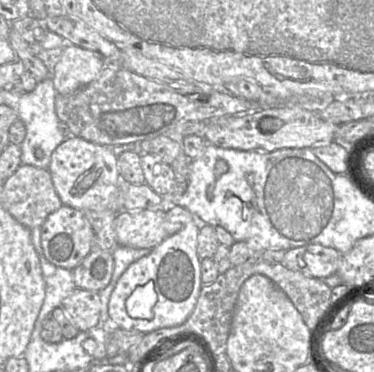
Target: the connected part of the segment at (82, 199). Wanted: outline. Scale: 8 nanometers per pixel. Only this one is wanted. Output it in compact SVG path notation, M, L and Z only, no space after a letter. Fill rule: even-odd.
M68 136L53 151L48 170L63 205L80 211L112 209L120 173L118 156L108 147L77 136Z

